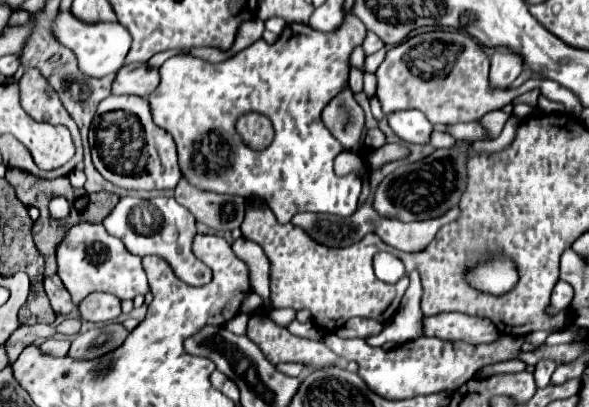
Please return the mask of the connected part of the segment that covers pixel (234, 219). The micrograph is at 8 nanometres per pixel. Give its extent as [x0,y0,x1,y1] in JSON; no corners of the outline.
[175,178,245,230]

